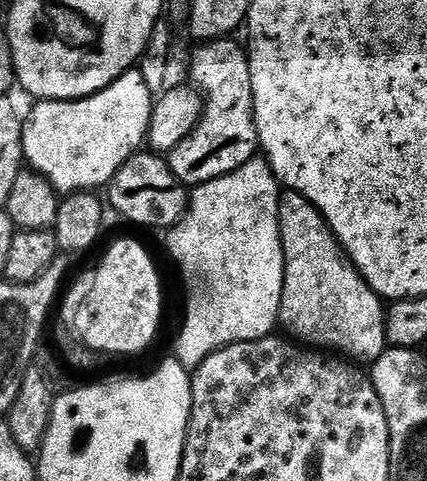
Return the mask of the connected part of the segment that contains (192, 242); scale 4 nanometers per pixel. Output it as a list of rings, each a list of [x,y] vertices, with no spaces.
[[[265,158],[249,159],[240,169],[202,183],[189,192],[186,214],[165,232],[166,247],[178,262],[186,282],[186,320],[178,335],[176,358],[183,367],[198,367],[214,351],[229,343],[264,339],[280,323],[284,289],[284,253],[278,224],[280,184]]]

